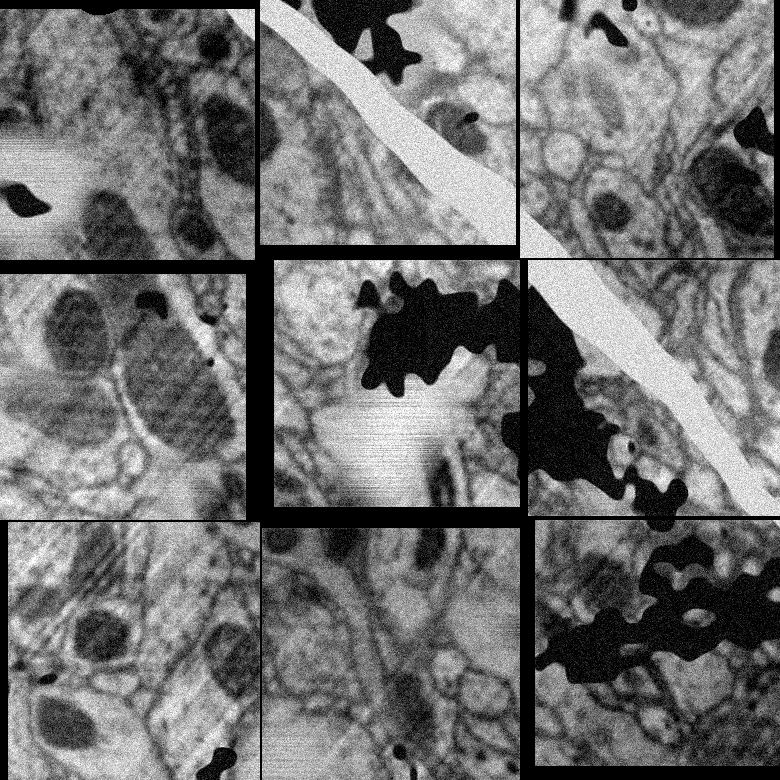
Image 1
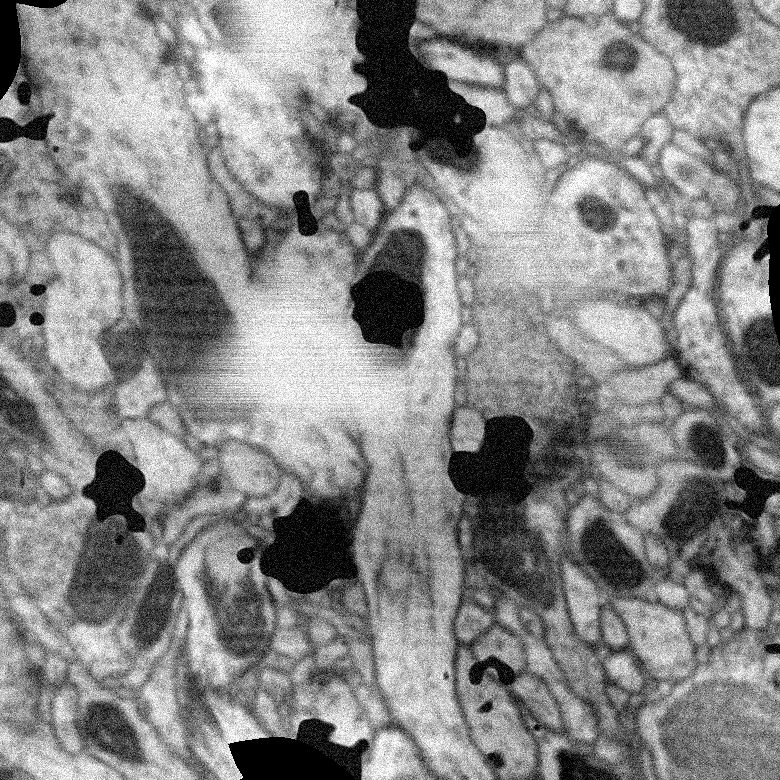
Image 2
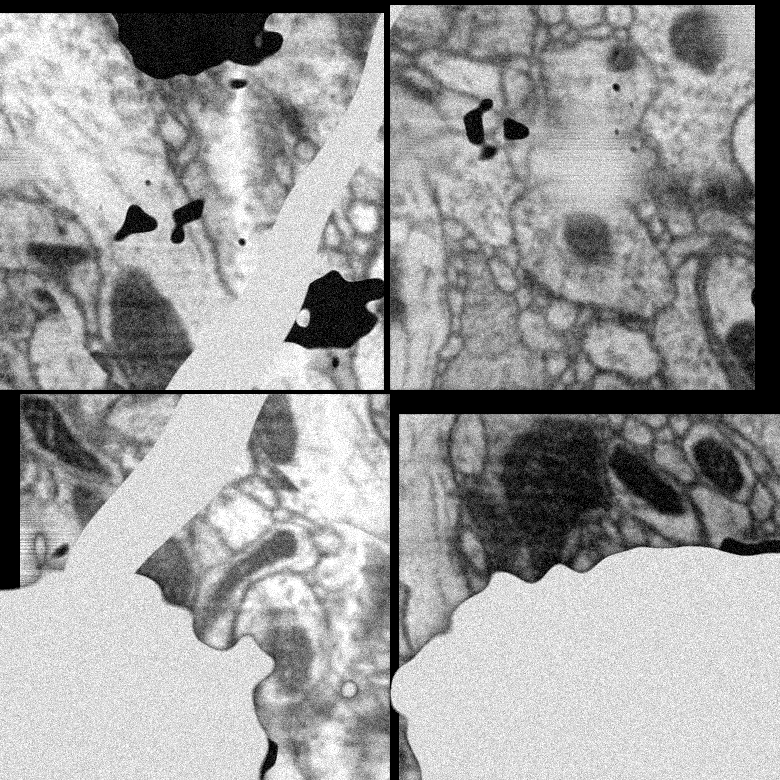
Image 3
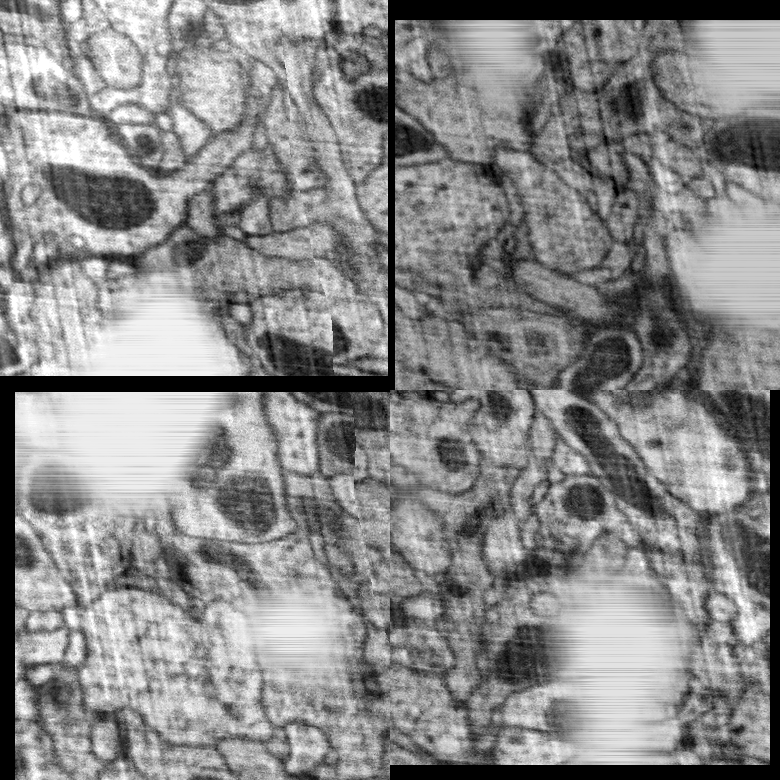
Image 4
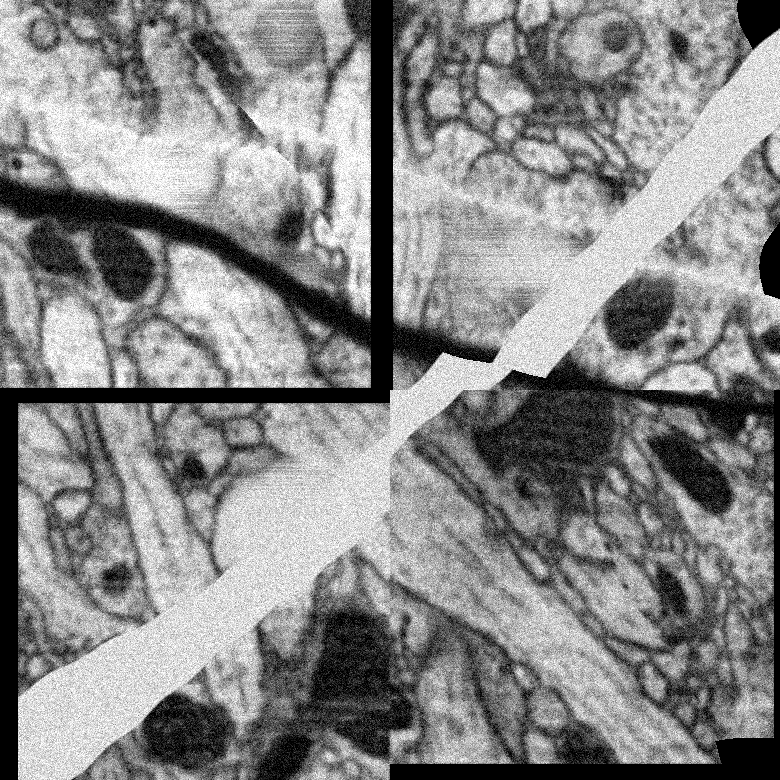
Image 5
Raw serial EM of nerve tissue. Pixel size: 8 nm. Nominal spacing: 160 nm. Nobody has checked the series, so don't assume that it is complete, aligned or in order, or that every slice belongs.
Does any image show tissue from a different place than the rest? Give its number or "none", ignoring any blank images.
4

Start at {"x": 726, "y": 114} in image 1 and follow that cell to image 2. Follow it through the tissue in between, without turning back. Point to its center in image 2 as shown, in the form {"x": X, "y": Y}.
{"x": 659, "y": 130}

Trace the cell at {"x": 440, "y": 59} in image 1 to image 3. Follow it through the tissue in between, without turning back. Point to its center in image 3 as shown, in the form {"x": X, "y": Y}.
{"x": 483, "y": 80}

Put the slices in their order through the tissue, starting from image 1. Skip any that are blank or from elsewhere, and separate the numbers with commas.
1, 2, 3, 5

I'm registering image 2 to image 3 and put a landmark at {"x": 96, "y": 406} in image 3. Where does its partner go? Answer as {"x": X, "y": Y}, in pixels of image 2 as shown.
{"x": 91, "y": 410}

